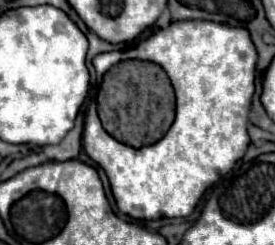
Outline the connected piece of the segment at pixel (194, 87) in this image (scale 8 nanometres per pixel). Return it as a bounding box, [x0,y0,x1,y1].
[82,20,257,220]

